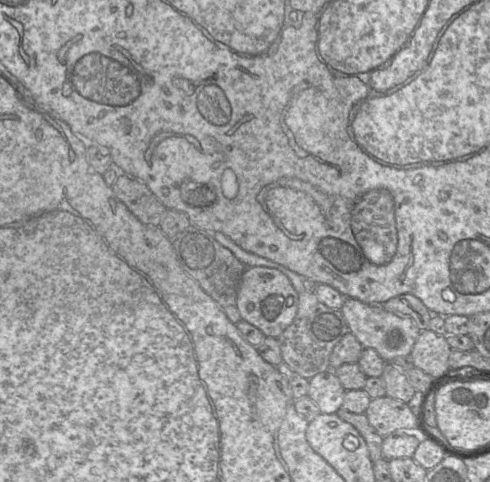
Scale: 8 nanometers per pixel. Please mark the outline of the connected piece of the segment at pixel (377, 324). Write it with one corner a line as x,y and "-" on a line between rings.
345,298
341,311
350,332
355,335
363,348
375,349
385,361
391,361
398,356
410,355
421,331
410,317
387,311
381,306
367,304
355,298

